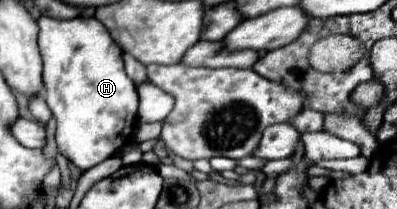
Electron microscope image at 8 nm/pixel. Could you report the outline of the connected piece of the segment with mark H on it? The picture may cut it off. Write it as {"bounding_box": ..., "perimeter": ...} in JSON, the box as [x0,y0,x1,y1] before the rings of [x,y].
{"bounding_box":[38,16,138,170],"perimeter":[[[42,16],[38,26],[38,46],[44,60],[44,96],[58,124],[58,152],[80,170],[90,170],[128,144],[130,116],[138,110],[136,86],[124,72],[120,46],[96,18],[50,20]]]}

